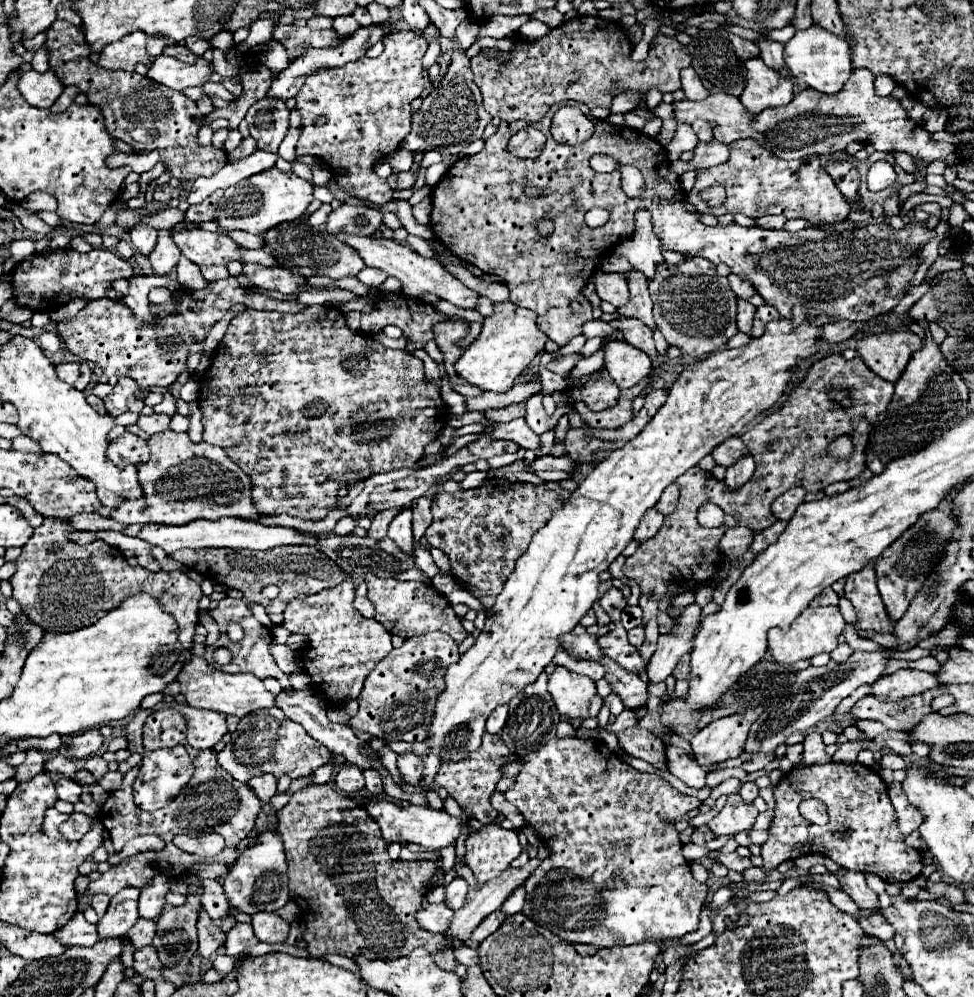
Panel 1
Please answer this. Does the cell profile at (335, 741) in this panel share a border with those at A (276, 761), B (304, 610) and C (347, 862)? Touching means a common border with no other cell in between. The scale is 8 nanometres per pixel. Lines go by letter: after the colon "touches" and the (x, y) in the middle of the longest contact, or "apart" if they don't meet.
A: touches (309, 734)
B: touches (322, 695)
C: apart

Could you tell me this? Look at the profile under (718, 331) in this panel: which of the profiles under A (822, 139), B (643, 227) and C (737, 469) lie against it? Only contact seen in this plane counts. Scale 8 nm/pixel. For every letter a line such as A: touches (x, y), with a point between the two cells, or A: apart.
A: apart
B: touches (655, 271)
C: apart

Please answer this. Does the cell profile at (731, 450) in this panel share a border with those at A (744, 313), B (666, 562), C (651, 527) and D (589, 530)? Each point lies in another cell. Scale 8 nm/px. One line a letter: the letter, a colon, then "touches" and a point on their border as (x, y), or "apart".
A: apart
B: touches (744, 444)
C: apart
D: touches (724, 440)

